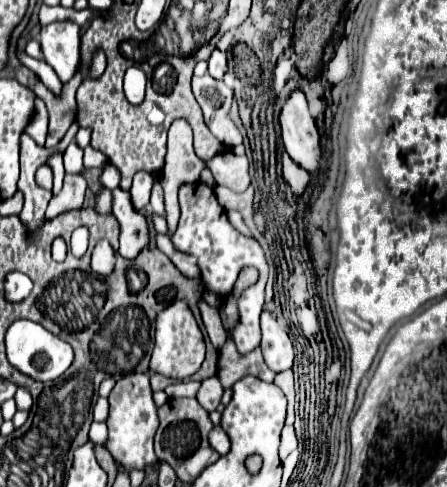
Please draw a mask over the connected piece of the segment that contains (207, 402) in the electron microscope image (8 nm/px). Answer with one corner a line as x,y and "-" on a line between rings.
208,378
202,382
202,388
200,388
196,398
208,412
212,412
218,408
222,394
224,394
224,388
220,386
220,378

